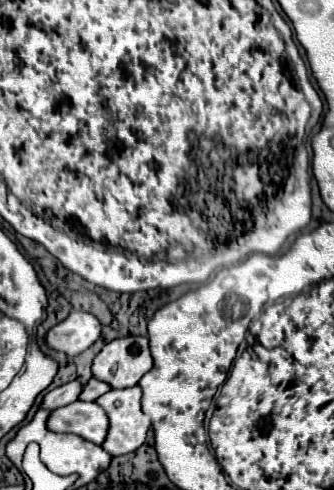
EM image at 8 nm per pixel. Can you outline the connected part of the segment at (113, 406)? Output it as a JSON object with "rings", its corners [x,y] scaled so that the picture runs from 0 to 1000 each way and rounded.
{"rings":[[[422,792],[326,796],[326,804],[290,812],[290,824],[326,849],[326,886],[308,914],[332,931],[404,922],[434,902],[452,873],[452,857],[422,837]]]}

